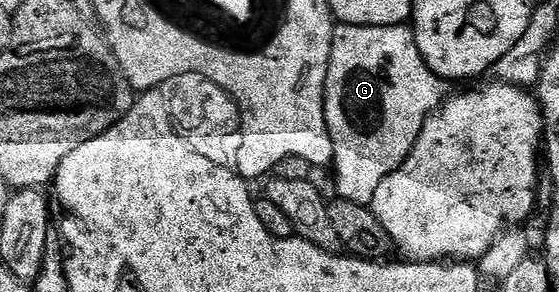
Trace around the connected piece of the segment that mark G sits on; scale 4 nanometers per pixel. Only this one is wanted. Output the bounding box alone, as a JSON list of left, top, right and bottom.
[324,23,445,207]

